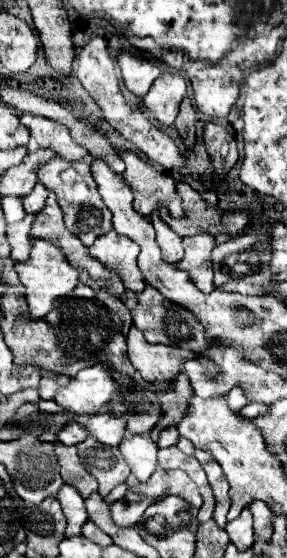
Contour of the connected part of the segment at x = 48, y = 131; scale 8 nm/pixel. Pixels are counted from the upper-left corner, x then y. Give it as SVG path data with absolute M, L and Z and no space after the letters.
M21 114L19 122L31 132L41 148L53 148L65 160L83 160L89 156L89 152L71 138L63 124L33 114Z

